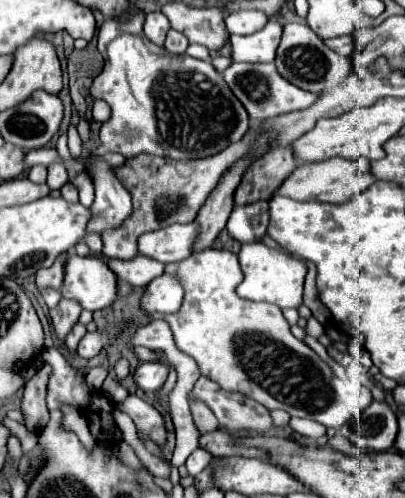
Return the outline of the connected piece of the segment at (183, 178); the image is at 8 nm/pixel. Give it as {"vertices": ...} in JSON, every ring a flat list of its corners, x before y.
{"vertices":[[251,131,235,143,235,147,227,147,227,151,211,157,211,159,199,159,199,161,171,161,171,159,155,159,151,155,139,155,139,159,129,159,123,167,117,167,115,173,119,175,121,183,125,183,127,189,131,189,131,197,135,203,135,211,119,231,107,231,103,237,103,253,113,259,135,259,139,255,137,251,137,239,143,233,151,233,163,227,169,227,173,223,191,223,195,221,199,209,203,207,207,195,215,189,215,183,219,181,219,175,243,155,243,143,251,139]]}

